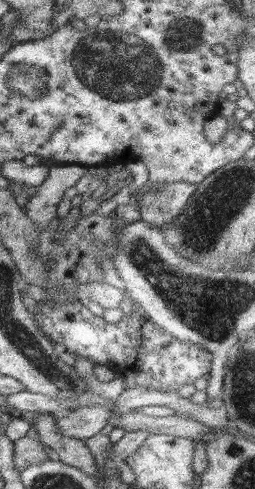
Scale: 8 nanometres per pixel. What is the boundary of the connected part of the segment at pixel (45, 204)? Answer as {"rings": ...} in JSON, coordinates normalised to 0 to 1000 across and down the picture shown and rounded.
{"rings":[[[306,337],[200,342],[184,366],[157,380],[141,382],[133,399],[110,407],[94,427],[98,440],[118,446],[125,454],[137,454],[153,466],[192,466],[200,454],[224,448],[220,427],[251,405],[251,391],[263,384],[294,380],[298,372],[337,356],[345,356],[345,342]]]}

